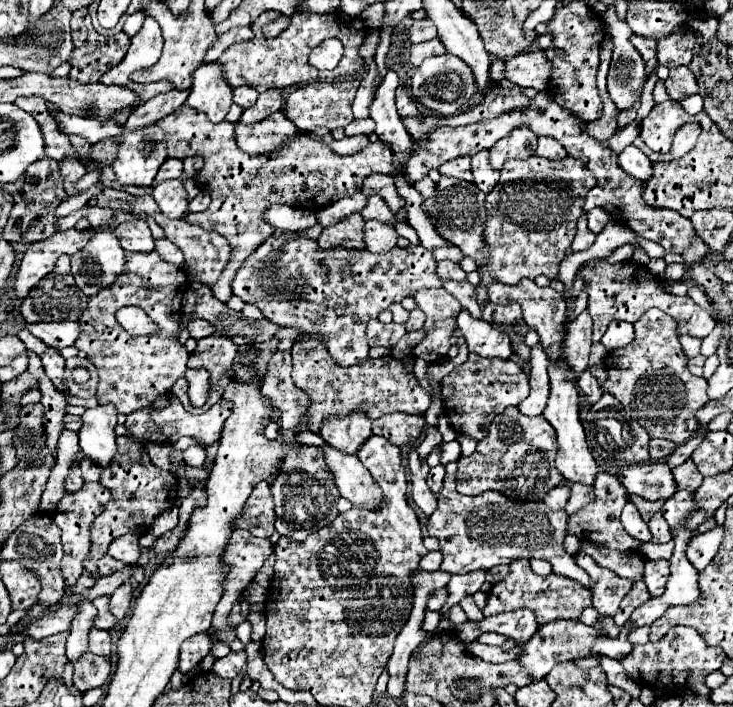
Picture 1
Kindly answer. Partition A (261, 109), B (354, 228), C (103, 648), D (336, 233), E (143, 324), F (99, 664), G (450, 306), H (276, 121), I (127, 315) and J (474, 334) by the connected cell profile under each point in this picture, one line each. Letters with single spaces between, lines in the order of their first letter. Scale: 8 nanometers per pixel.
A
B D
C
E I
F
G
H
J

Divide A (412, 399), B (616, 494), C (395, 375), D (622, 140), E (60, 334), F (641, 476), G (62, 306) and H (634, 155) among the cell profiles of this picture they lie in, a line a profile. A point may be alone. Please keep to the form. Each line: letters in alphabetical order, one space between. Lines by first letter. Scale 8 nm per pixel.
A C
B
D
E
F
G
H

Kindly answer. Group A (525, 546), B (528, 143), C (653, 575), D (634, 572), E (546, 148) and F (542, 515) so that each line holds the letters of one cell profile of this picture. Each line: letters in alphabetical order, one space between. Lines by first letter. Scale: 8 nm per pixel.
A F
B
C
D
E

